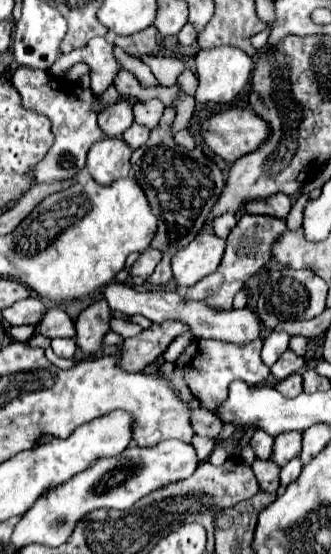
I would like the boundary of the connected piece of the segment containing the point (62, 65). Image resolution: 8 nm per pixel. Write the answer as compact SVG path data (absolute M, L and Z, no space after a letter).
M91 38L87 46L69 54L61 54L55 66L49 68L49 74L53 78L61 78L77 62L85 62L91 66L91 86L95 94L103 94L119 72L119 66L113 58L113 46L107 42L107 38Z

